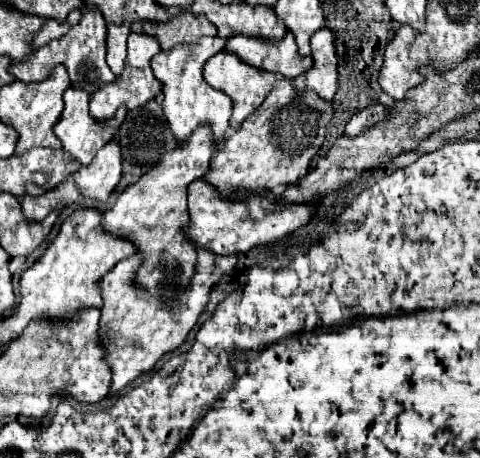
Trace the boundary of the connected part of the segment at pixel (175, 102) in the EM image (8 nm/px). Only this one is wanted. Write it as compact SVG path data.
M200 38L196 44L178 44L170 50L160 50L152 58L152 70L154 76L164 84L164 116L174 132L174 136L182 142L188 138L188 134L194 132L200 124L210 124L214 138L224 140L228 130L228 120L232 116L232 98L228 98L222 90L216 90L208 86L208 82L202 76L202 68L210 56L214 56L218 50L226 46L226 38Z

